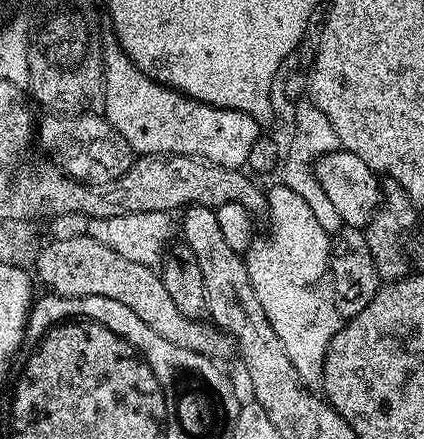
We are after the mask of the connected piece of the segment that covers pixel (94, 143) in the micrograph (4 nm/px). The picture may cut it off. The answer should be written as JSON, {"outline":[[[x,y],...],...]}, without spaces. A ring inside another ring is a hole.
{"outline":[[[77,116],[74,119],[42,117],[36,127],[36,141],[53,157],[52,165],[72,179],[107,181],[123,176],[133,167],[135,155],[127,140],[101,116]]]}

